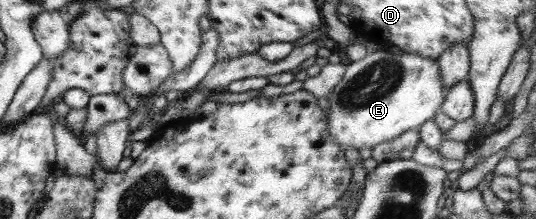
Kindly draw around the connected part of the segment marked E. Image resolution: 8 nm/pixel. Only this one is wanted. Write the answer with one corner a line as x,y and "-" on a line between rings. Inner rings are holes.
386,48
366,54
362,60
350,63
346,66
340,83
327,98
329,103
326,118
327,136
341,148
344,146
353,146
357,149
362,146
373,148
380,142
390,141
402,132
415,130
423,122
432,120
433,115
440,110
445,94
438,69
439,66
435,61
405,52
394,55

